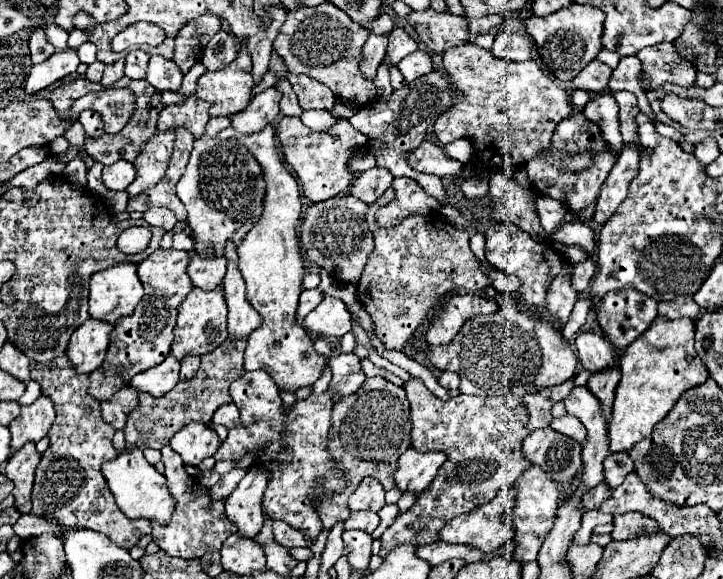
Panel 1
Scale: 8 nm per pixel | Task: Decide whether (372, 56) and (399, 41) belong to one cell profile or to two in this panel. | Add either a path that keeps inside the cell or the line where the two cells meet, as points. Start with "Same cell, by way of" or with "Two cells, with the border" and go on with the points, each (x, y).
Two cells, with the border (386, 57), (387, 47), (391, 36), (390, 32)

